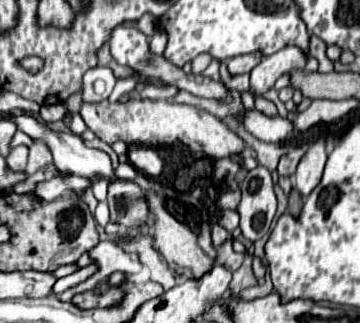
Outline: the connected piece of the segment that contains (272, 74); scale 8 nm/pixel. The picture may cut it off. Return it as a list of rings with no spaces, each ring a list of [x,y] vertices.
[[[286,46],[280,52],[266,56],[252,72],[250,72],[250,90],[256,94],[264,94],[274,86],[274,82],[290,74],[294,70],[304,68],[308,62],[308,54],[296,46]]]

